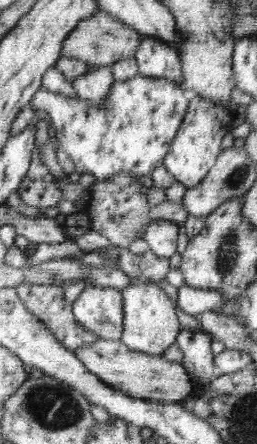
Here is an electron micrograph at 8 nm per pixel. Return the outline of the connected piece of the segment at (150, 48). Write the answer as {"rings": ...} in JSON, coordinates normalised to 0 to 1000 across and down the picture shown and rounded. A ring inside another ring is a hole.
{"rings":[[[549,83],[525,137],[541,164],[591,178],[650,178],[708,189],[708,142],[696,119],[654,97],[599,83]]]}

